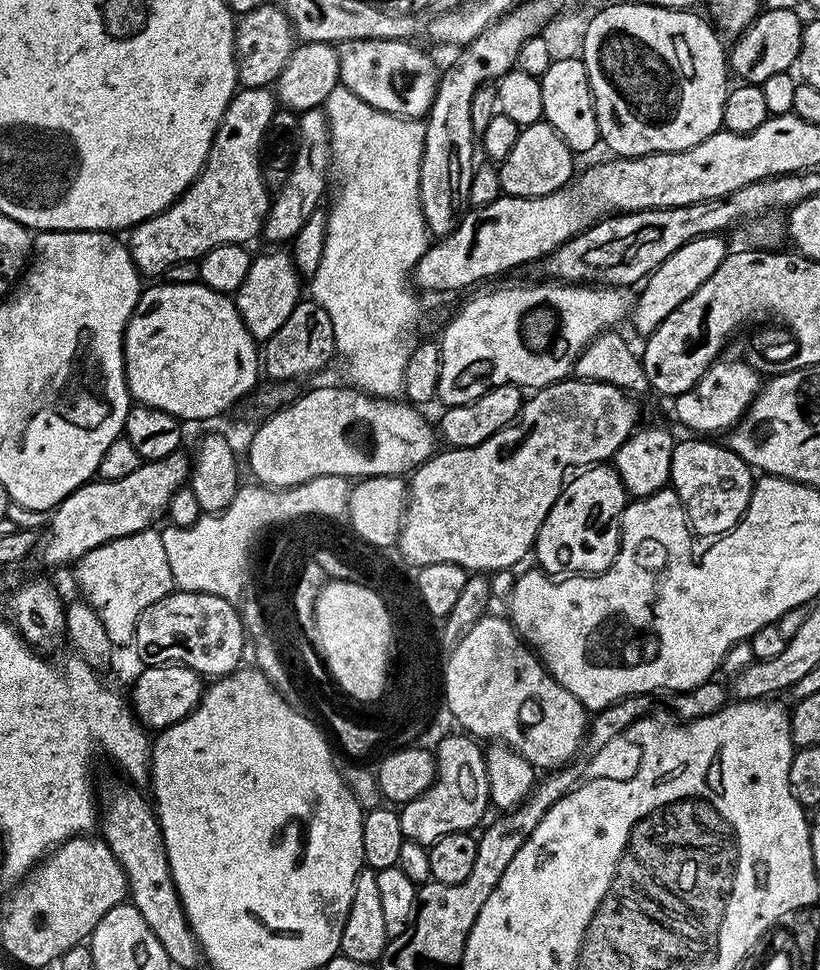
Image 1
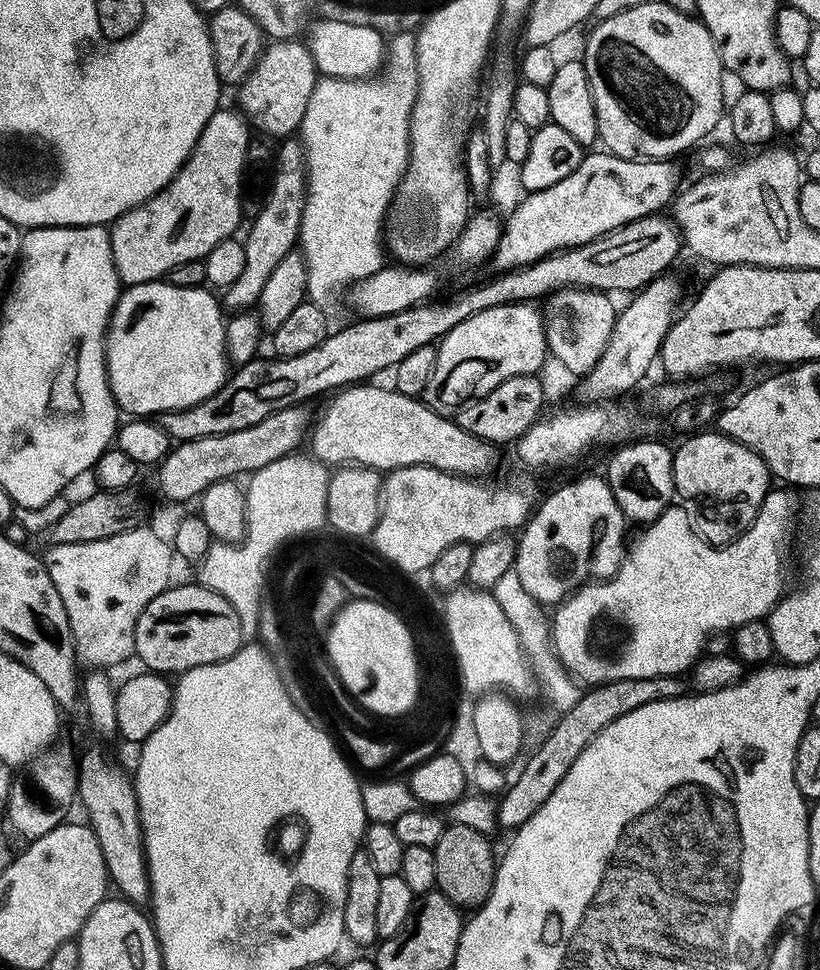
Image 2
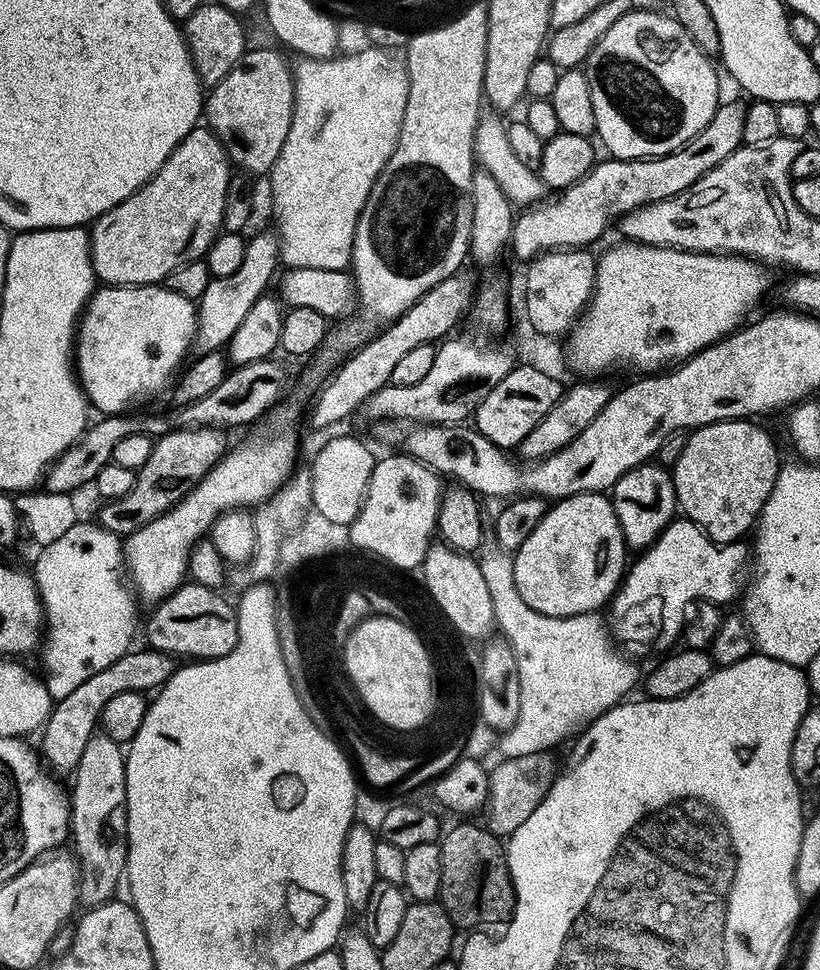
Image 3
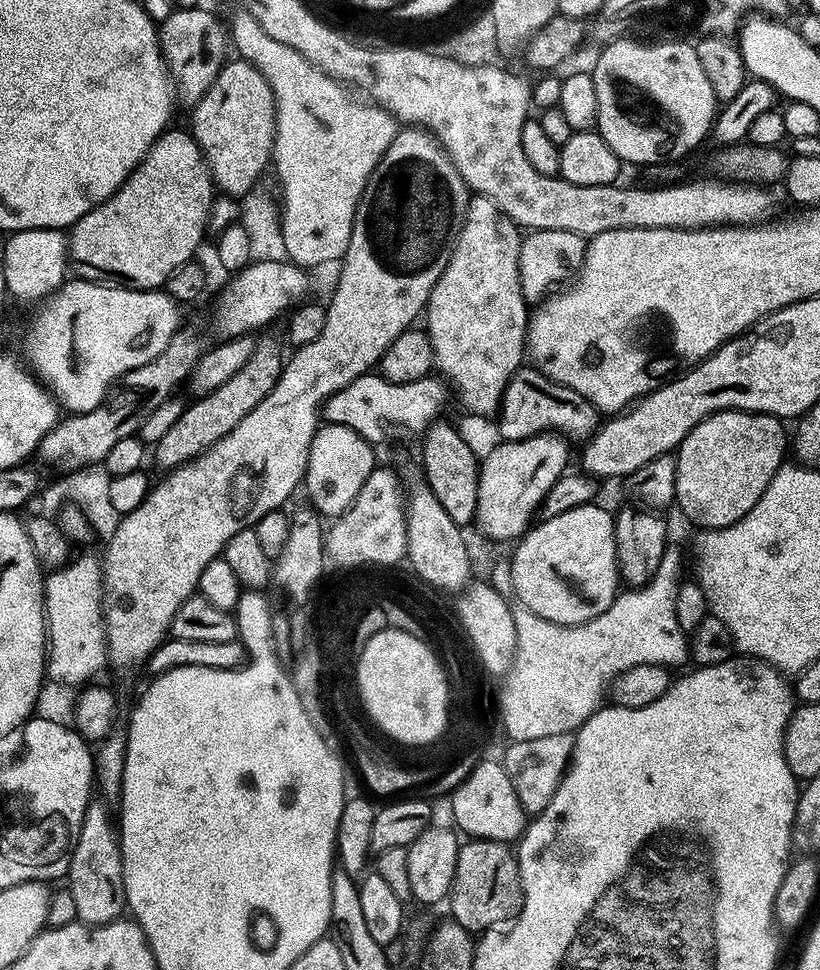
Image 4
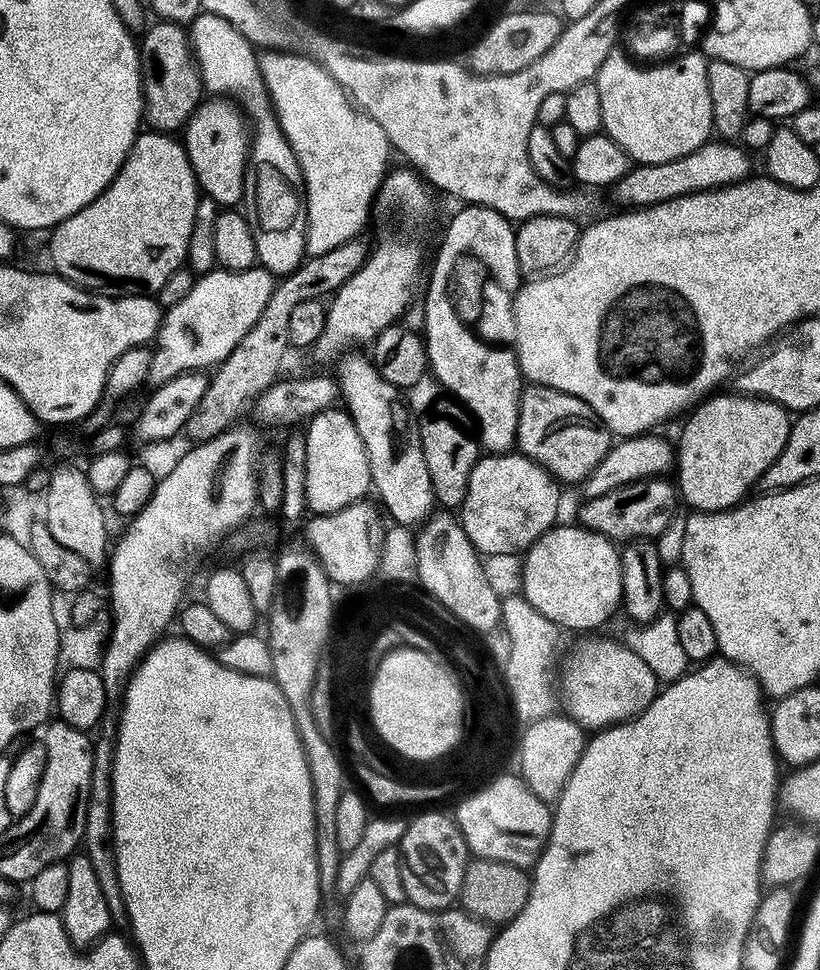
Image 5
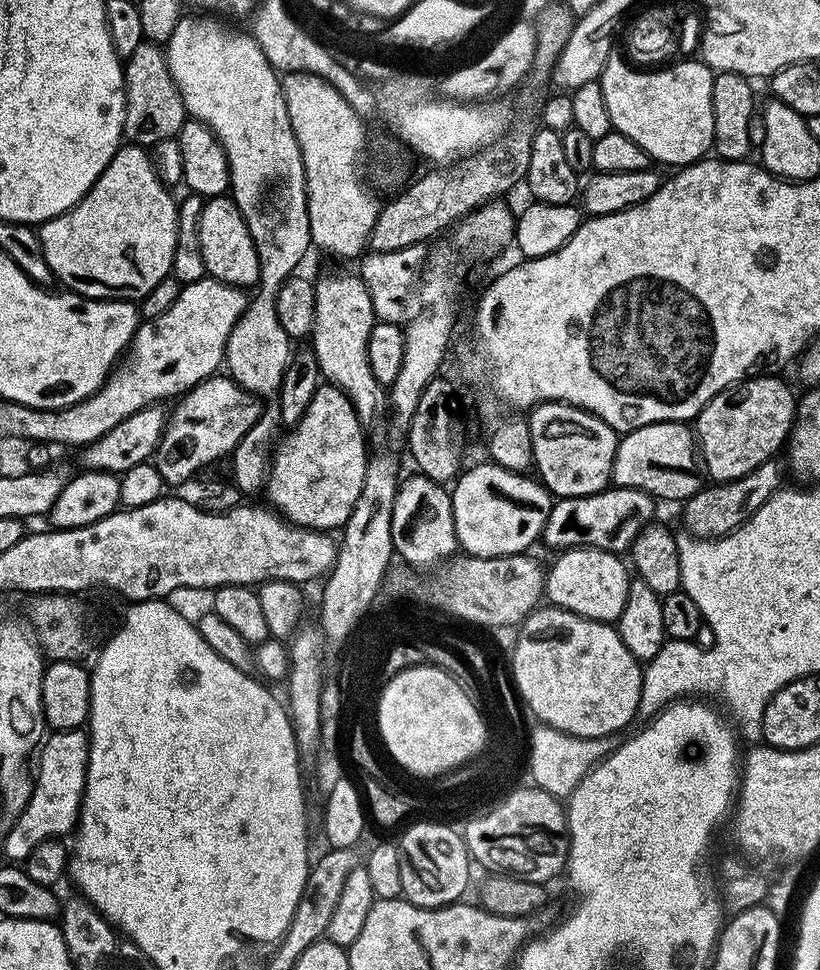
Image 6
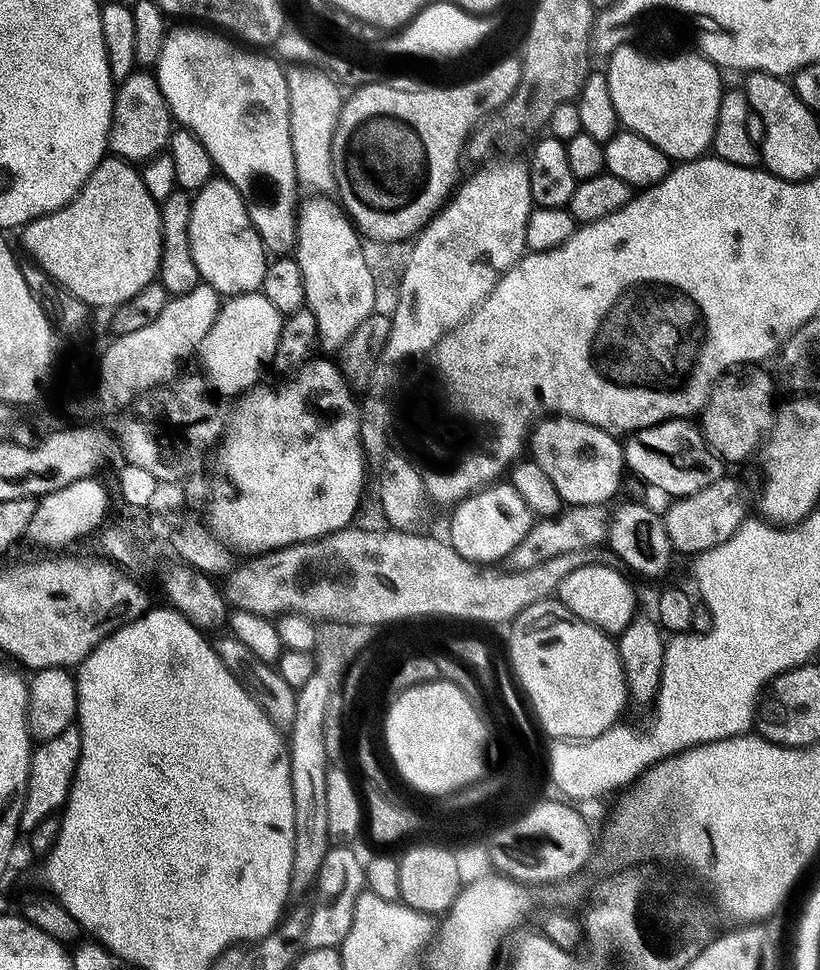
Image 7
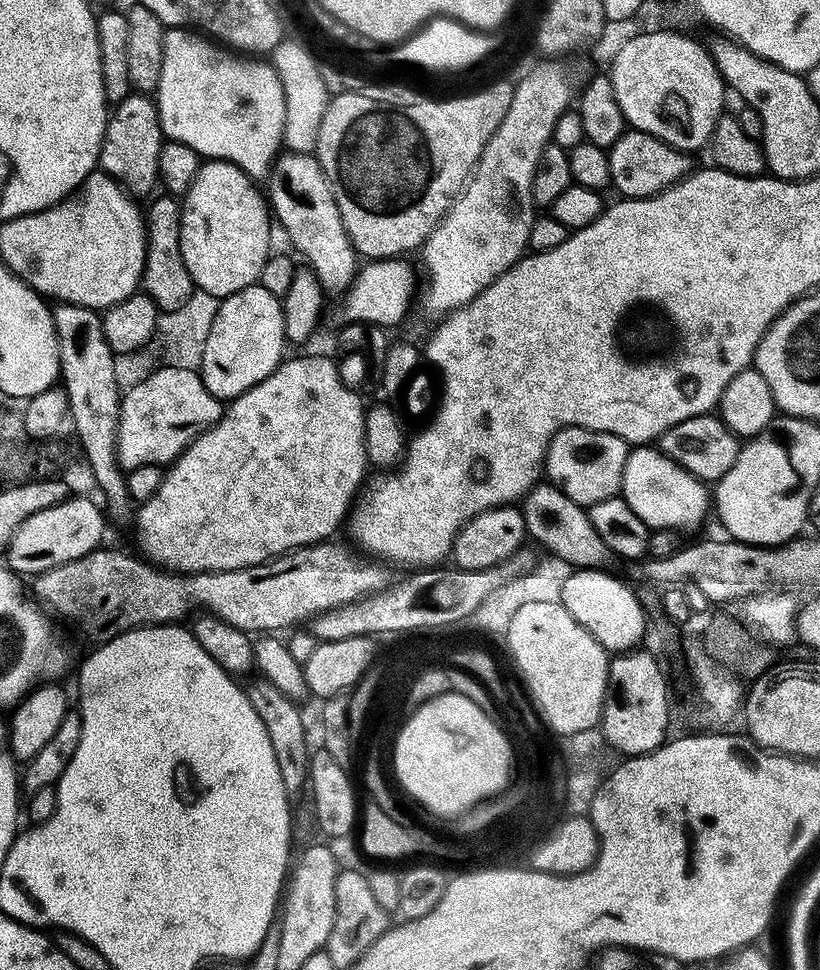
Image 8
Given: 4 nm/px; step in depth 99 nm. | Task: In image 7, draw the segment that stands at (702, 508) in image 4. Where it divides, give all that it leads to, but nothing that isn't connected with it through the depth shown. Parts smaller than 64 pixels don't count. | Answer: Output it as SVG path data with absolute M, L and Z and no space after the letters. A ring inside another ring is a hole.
M764 366L733 371L717 383L702 409L702 427L709 444L725 461L744 460L763 445L778 415L776 380Z

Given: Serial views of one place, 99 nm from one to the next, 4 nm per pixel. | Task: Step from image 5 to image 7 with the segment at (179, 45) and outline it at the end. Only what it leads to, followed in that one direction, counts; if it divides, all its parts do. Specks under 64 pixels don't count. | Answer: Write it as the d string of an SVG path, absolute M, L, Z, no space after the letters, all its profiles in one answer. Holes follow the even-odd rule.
M137 70L130 73L125 80L119 81L112 101L112 125L108 131L108 147L111 155L120 156L129 162L148 160L151 156L158 155L159 152L161 155L167 149L168 140L172 136L173 131L172 112L168 109L168 103L162 94L160 84L151 71Z

